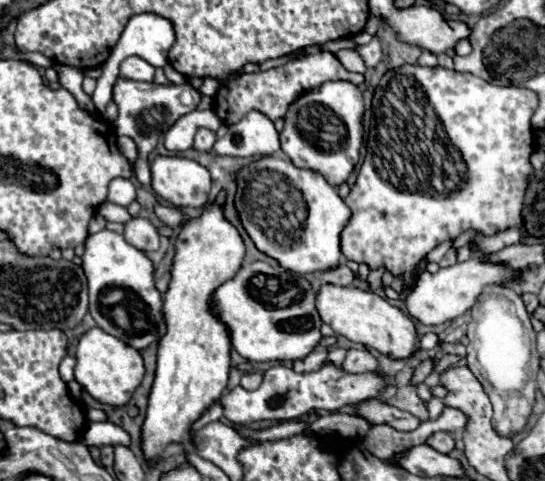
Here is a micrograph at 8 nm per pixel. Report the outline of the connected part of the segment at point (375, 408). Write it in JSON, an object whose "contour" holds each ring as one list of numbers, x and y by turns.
{"contour":[[370,399,370,401,364,401,362,405,358,405,358,411,362,417,366,417,372,425,378,425,378,423,386,423,398,431,414,431,416,427,420,427,420,419,414,417,412,413,406,413,406,411,400,411,392,405,386,405,382,401,376,401,376,399]]}

